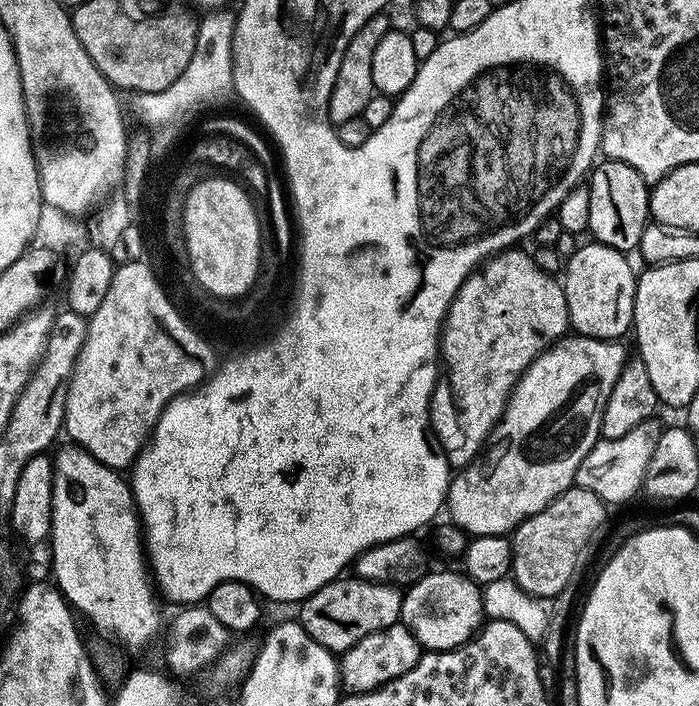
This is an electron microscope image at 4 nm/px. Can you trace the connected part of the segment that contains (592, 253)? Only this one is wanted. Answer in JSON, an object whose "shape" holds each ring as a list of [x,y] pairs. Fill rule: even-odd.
{"shape":[[[587,242],[566,260],[562,283],[568,307],[568,323],[573,333],[598,338],[620,340],[629,335],[634,314],[637,273],[625,253],[605,244]]]}

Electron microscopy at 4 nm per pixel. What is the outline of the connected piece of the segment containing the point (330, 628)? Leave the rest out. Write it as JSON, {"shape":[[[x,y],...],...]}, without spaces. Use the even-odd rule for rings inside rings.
{"shape":[[[337,578],[310,594],[299,605],[299,624],[306,634],[333,654],[342,654],[350,646],[357,644],[366,634],[382,630],[400,620],[400,607],[404,601],[401,589],[392,582]]]}

